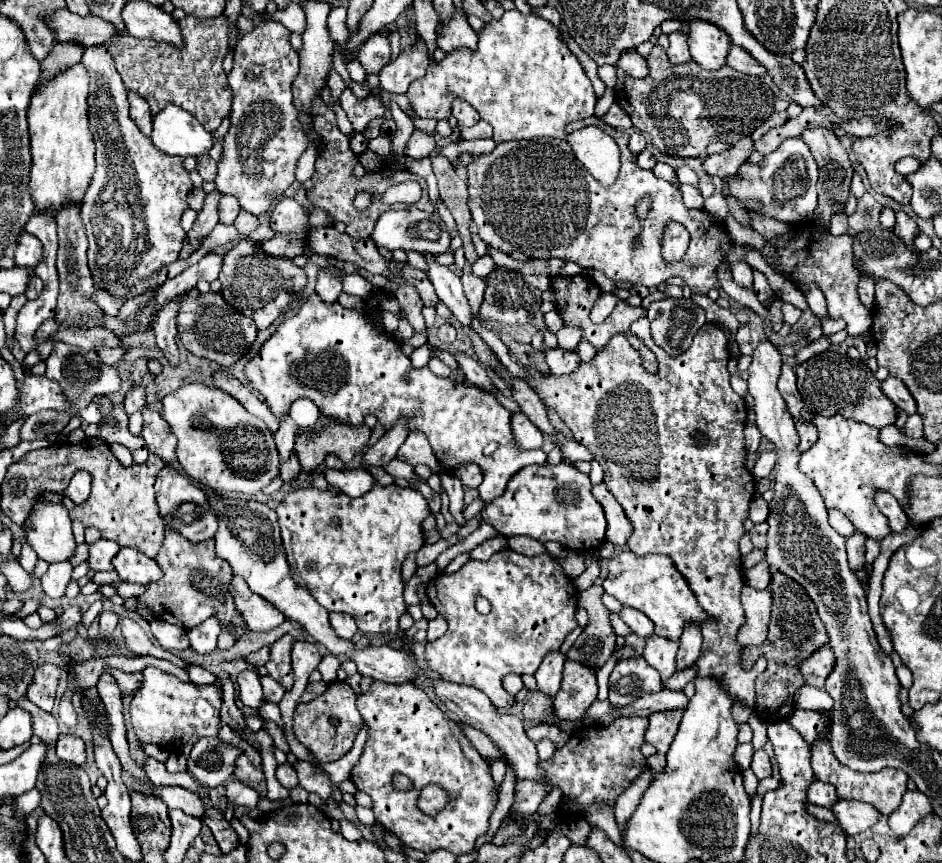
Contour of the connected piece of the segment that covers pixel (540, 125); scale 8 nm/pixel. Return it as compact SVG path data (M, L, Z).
M514 10L504 12L502 18L484 24L478 32L478 48L458 48L448 52L440 62L434 60L428 64L428 70L422 78L414 80L406 92L412 110L420 118L434 118L434 120L448 120L452 114L452 102L456 98L466 100L482 120L490 122L494 128L494 140L532 140L532 138L564 138L566 124L574 120L584 120L594 116L596 94L588 76L584 74L578 58L568 50L566 42L562 42L558 28L534 14L520 14Z

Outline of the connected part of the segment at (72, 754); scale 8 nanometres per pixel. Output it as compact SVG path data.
M60 734L56 742L56 754L66 762L82 766L86 762L86 744L76 736Z

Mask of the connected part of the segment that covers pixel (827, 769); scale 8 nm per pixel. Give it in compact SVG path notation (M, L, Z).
M828 736L826 738L820 738L820 740L816 740L812 744L812 770L814 770L816 780L822 780L826 784L832 784L836 788L836 792L838 792L840 798L868 802L874 808L878 808L884 816L890 816L890 812L898 808L898 804L900 804L900 800L902 800L904 792L906 792L906 782L908 782L906 772L896 770L896 768L884 768L884 770L874 772L874 774L860 774L860 772L854 772L854 770L846 768L834 756Z

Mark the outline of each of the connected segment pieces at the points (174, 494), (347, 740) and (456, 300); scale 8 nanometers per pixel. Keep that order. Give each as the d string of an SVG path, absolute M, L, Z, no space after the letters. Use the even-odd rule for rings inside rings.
M164 466L160 470L160 476L156 478L156 500L160 508L160 518L164 524L172 524L172 528L182 534L186 540L198 544L204 540L210 540L218 528L216 516L208 508L206 494L184 474L180 474L172 466Z
M332 682L328 690L304 704L296 706L294 712L294 734L296 738L320 760L320 764L340 760L352 748L352 742L362 726L362 716L356 708L356 692L348 682Z
M426 254L426 262L428 262L428 278L432 280L436 294L440 296L440 300L454 312L454 316L458 318L458 322L470 326L472 320L472 310L468 306L468 300L464 296L462 290L462 282L456 274L452 274L446 266L438 266L432 262L430 254Z

